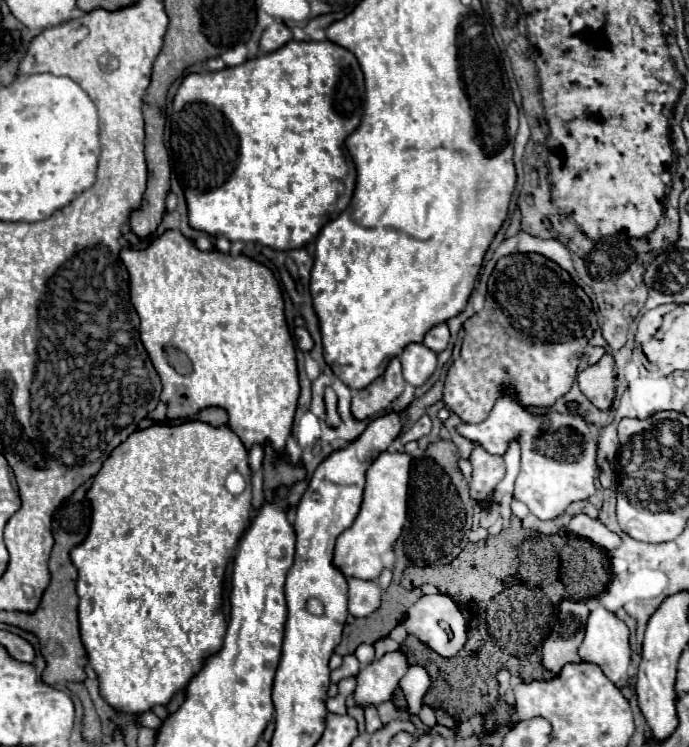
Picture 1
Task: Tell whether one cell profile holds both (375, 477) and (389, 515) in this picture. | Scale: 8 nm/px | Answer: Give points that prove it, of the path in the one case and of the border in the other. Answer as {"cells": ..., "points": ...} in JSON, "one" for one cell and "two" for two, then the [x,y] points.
{"cells":"one","points":[[388,511]]}

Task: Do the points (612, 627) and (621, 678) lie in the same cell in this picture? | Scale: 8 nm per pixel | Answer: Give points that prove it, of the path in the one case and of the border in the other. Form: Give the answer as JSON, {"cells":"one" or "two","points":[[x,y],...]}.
{"cells":"one","points":[[619,653]]}

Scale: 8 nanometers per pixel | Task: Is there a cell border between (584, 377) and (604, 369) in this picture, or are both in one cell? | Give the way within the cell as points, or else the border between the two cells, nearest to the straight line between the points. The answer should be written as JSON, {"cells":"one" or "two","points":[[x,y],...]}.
{"cells":"one","points":[[594,373]]}

